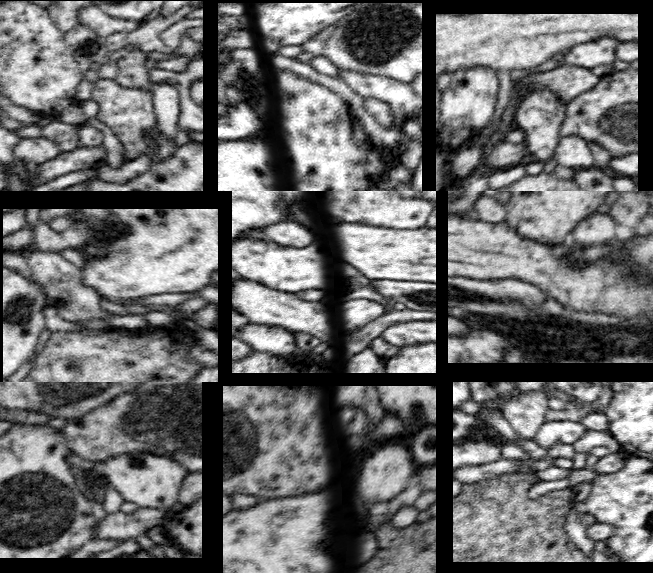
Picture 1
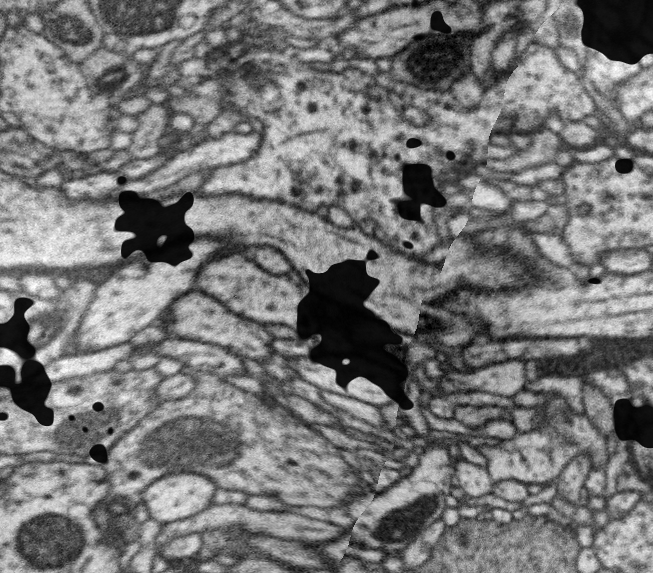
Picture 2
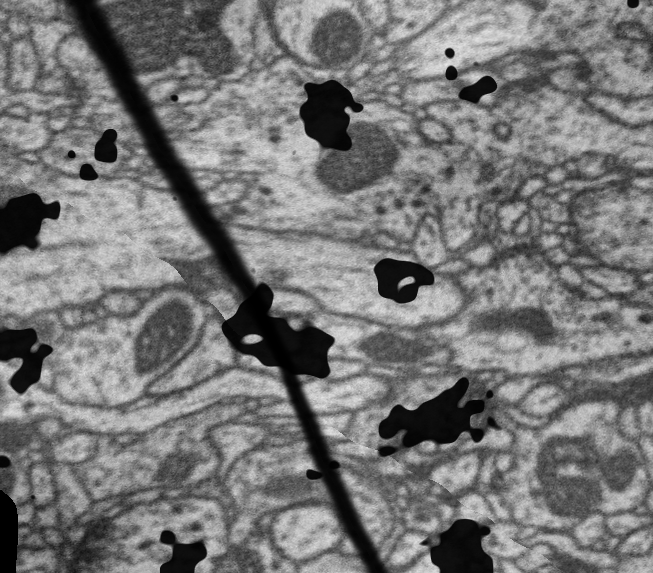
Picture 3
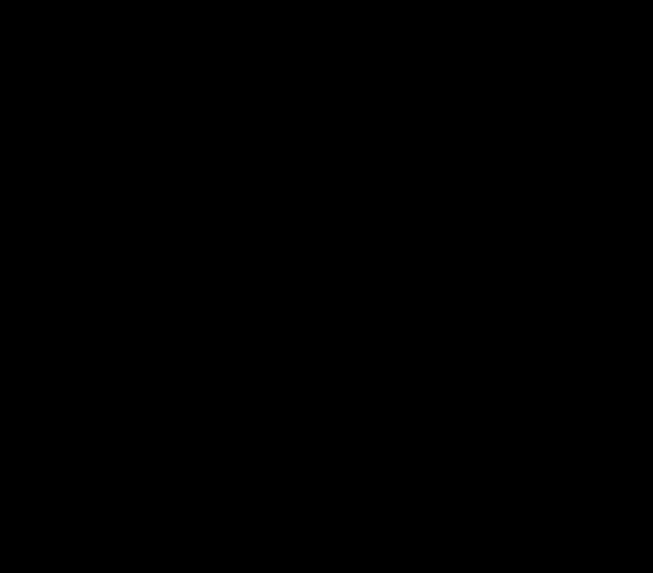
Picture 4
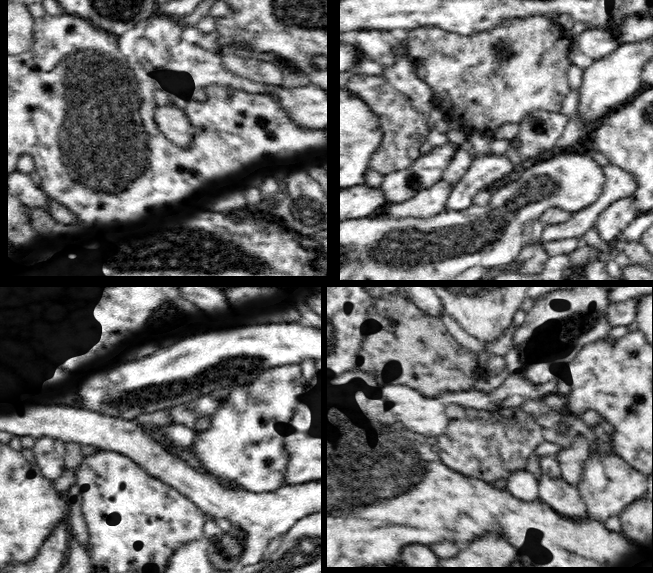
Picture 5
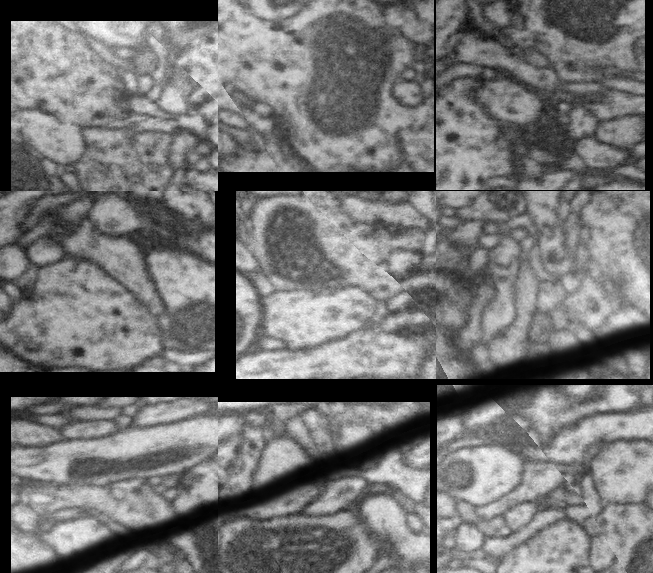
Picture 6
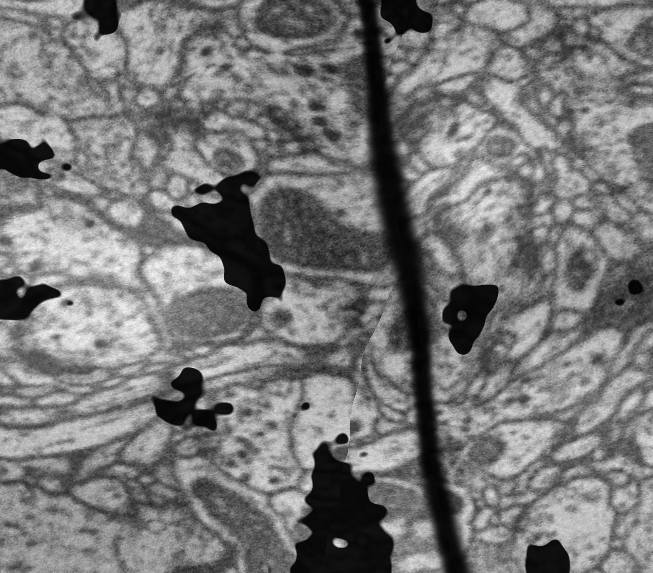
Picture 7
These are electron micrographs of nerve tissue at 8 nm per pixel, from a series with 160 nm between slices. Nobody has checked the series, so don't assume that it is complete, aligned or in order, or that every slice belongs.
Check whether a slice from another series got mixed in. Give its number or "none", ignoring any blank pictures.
none

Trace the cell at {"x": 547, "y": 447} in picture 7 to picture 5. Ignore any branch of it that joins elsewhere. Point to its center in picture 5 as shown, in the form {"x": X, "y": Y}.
{"x": 396, "y": 255}

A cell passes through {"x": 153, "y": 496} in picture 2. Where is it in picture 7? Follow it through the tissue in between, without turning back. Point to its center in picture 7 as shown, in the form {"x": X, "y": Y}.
{"x": 331, "y": 432}

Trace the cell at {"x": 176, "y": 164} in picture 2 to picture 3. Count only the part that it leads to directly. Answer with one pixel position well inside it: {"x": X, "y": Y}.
{"x": 229, "y": 192}

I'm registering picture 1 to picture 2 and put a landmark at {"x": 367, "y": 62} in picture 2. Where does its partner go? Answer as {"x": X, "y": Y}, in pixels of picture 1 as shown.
{"x": 302, "y": 43}

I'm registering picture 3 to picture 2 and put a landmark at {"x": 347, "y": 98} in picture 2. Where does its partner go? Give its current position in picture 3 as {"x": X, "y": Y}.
{"x": 370, "y": 130}

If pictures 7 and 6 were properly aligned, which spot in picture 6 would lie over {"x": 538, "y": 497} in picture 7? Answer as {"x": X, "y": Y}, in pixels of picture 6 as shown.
{"x": 519, "y": 543}

